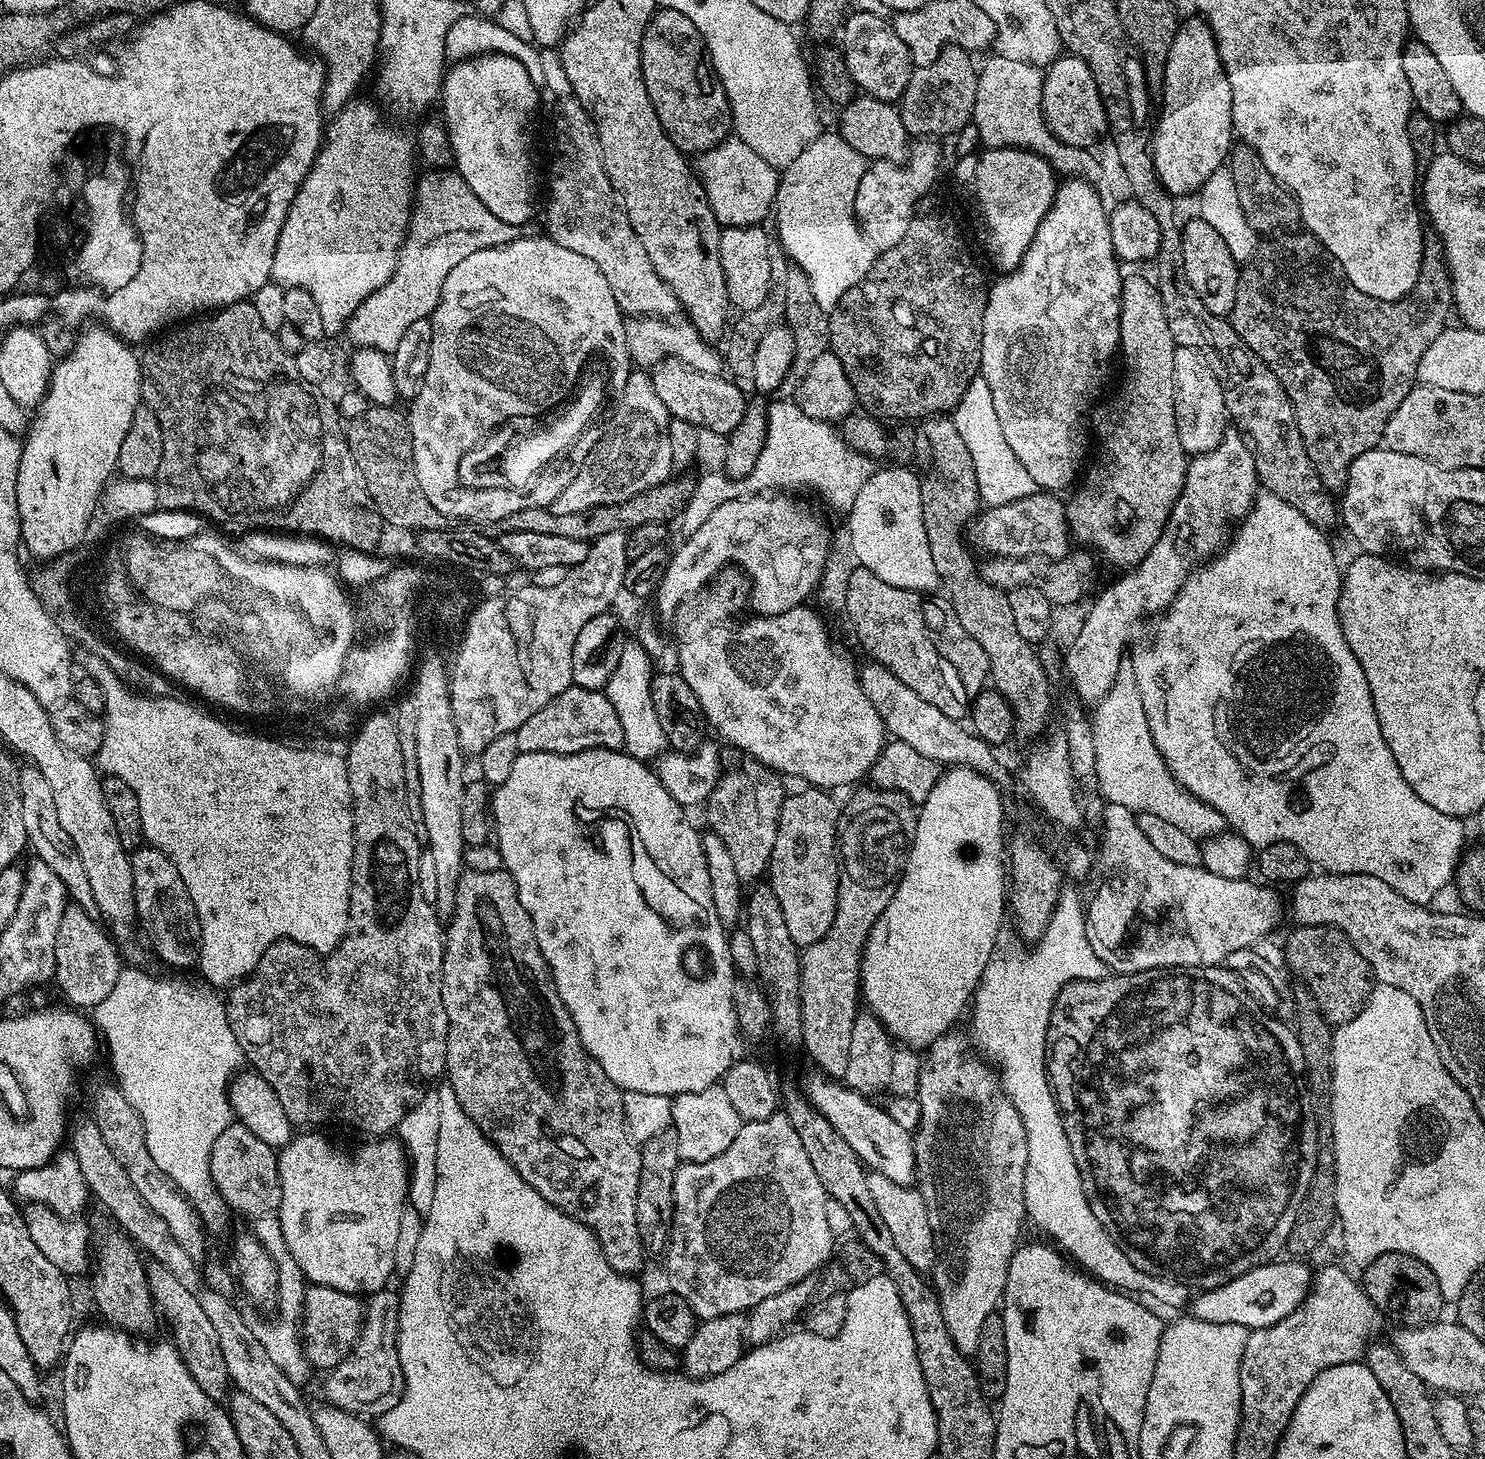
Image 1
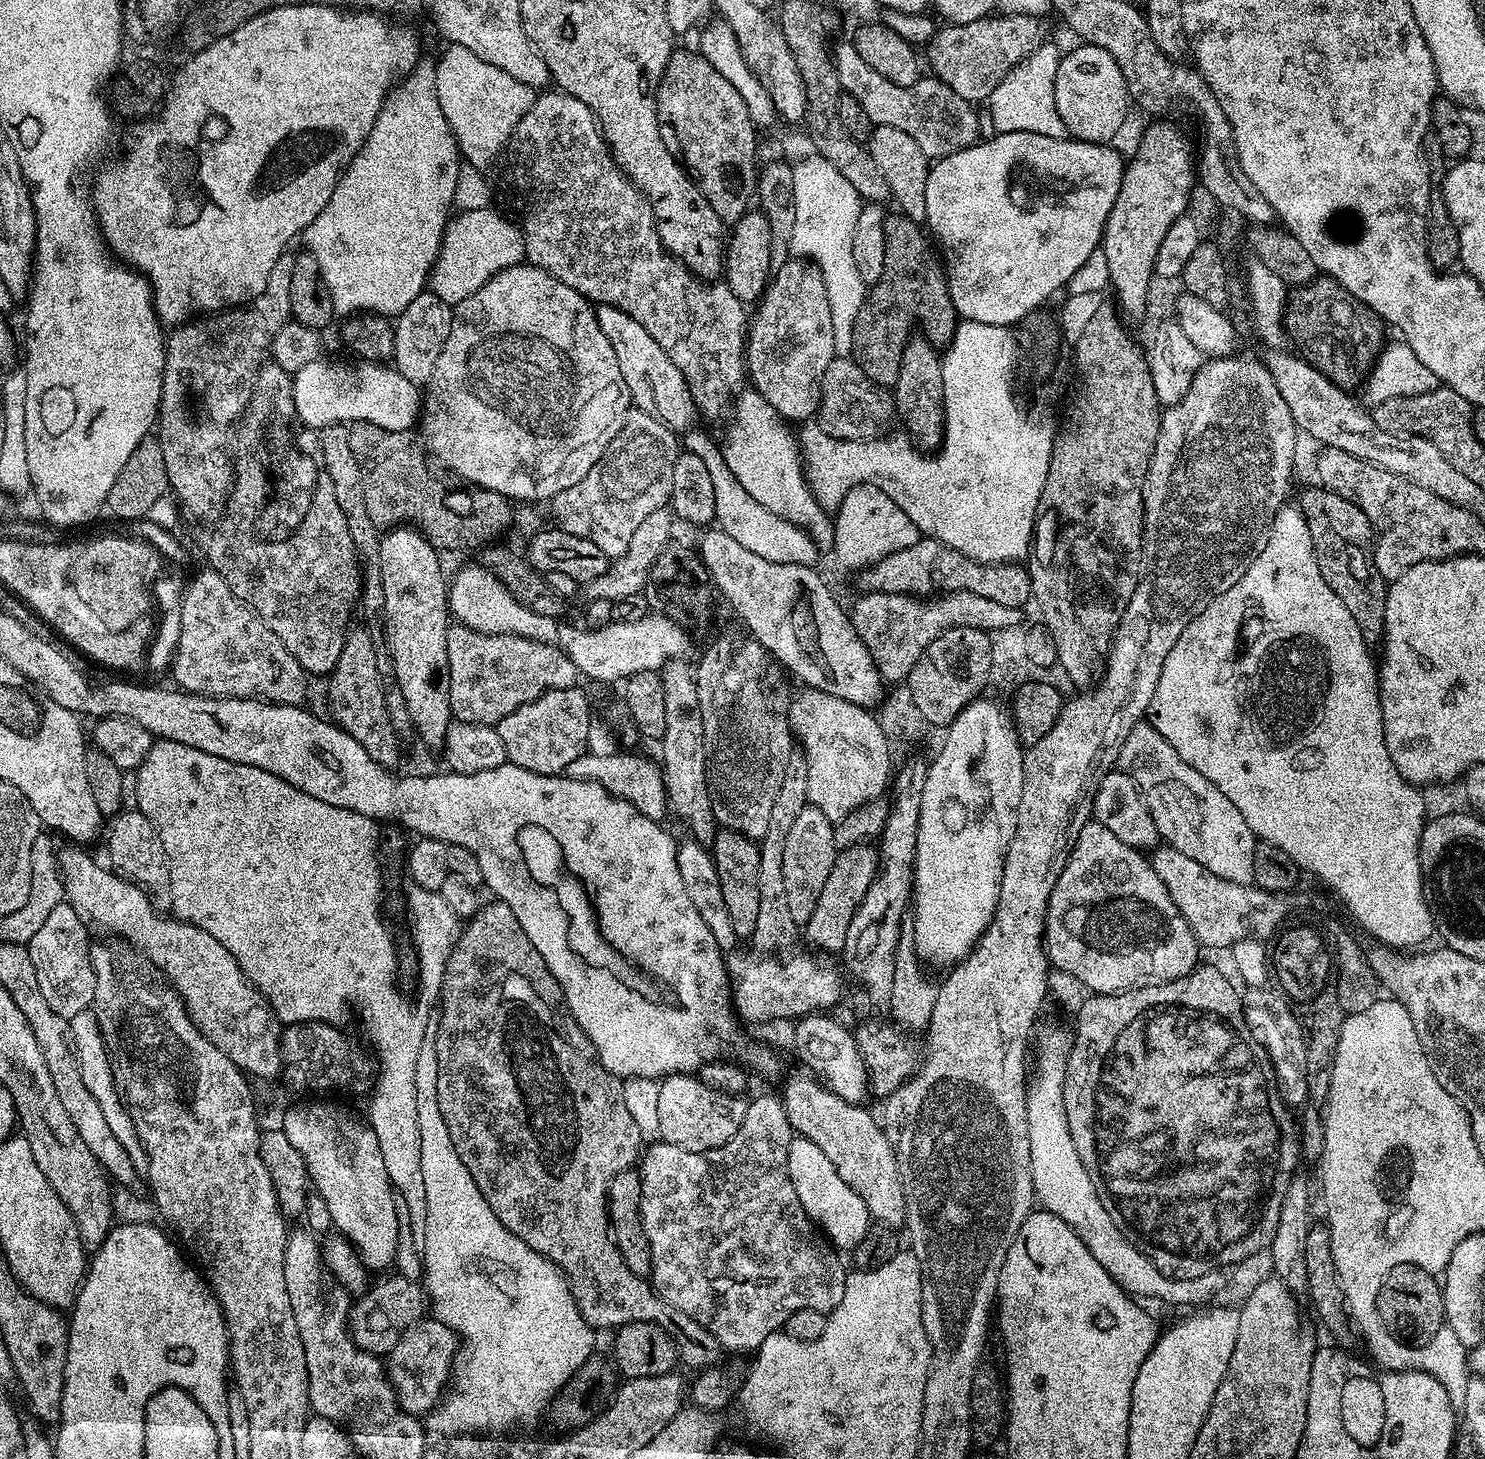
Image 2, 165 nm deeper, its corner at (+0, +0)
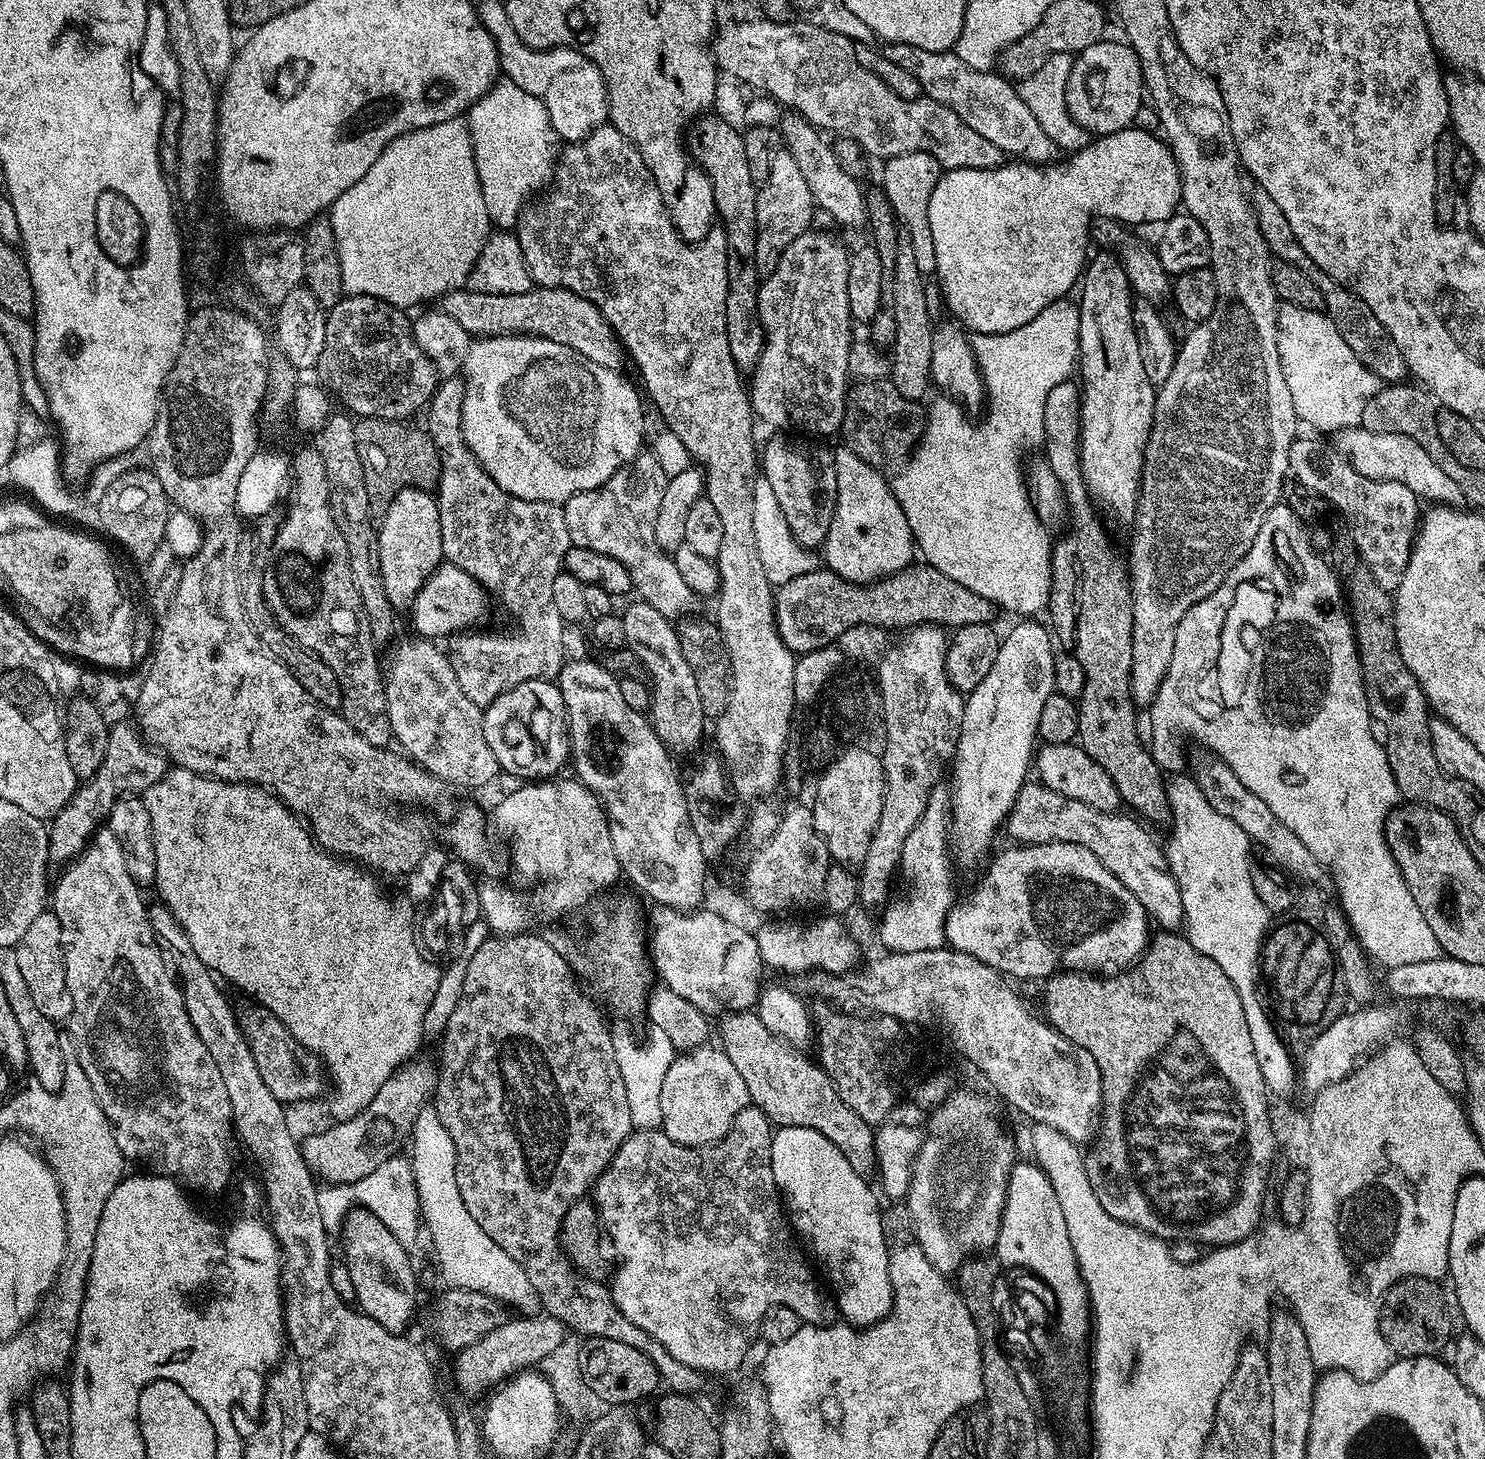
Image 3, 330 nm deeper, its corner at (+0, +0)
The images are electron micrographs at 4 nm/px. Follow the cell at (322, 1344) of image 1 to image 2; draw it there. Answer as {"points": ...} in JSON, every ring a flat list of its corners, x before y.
{"points":[[397,1274,388,1275,380,1278,385,1280,380,1280,377,1284,375,1281,357,1299,361,1300,357,1304,355,1301,348,1309,348,1331,352,1334,352,1341,362,1350,381,1358,387,1357,388,1353,394,1350,394,1346,398,1346,402,1334,419,1324,426,1316,426,1293,423,1283]]}

